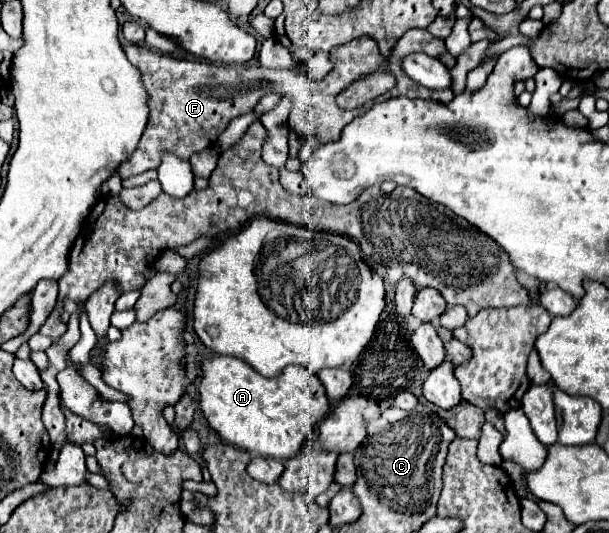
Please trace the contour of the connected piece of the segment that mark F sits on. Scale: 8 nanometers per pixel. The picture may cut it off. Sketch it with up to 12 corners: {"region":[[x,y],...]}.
{"region":[[367,36],[335,46],[323,82],[127,44],[151,116],[121,178],[189,158],[269,92],[323,142],[367,108],[335,96],[383,64]]}

